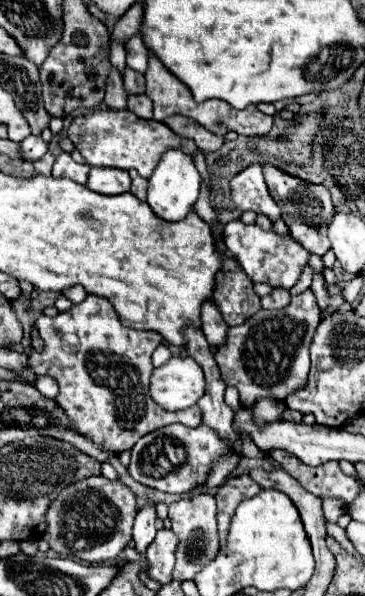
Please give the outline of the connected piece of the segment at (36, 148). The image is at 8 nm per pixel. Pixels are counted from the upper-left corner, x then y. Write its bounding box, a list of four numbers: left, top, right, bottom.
[20,136,48,162]

